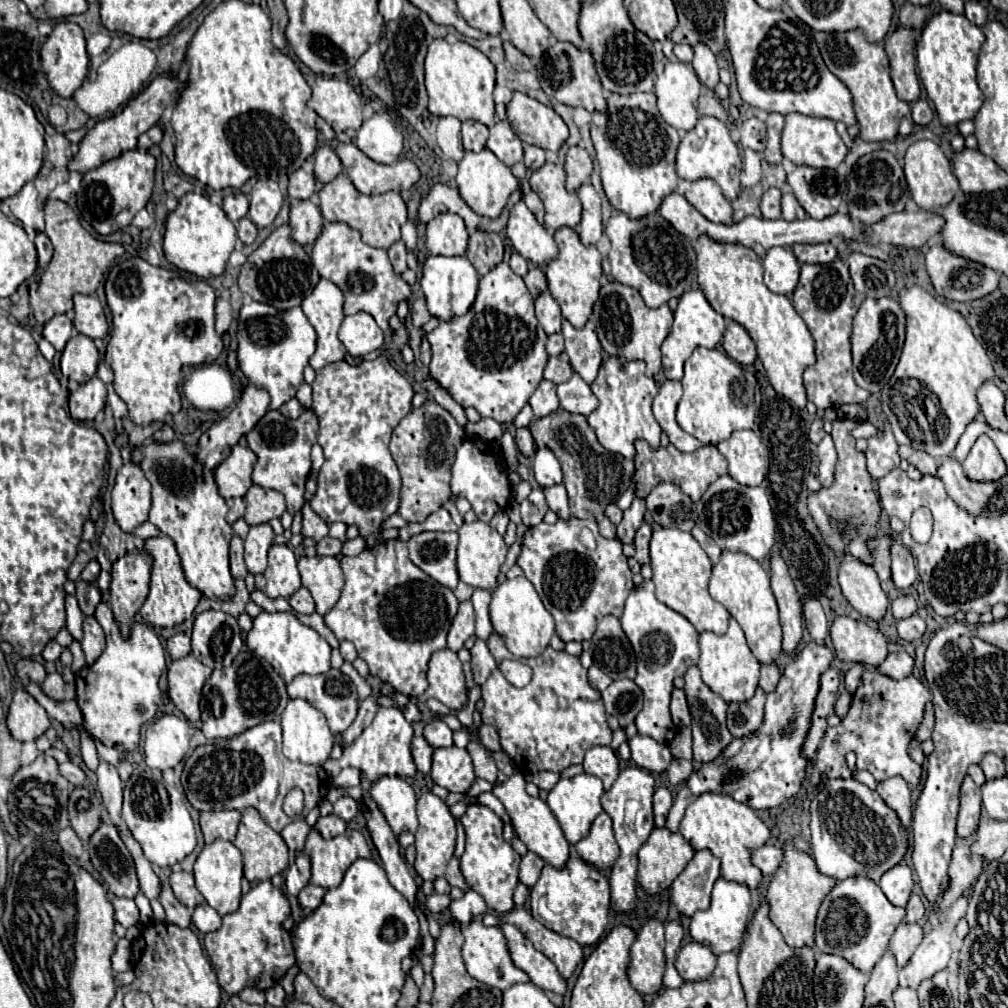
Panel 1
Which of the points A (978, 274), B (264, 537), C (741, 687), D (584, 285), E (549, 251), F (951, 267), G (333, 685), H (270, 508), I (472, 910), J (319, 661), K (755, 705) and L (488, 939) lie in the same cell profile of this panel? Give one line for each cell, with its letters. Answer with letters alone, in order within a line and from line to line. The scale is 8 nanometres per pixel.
A F
B
C
D
E
G
H
I
J
K
L

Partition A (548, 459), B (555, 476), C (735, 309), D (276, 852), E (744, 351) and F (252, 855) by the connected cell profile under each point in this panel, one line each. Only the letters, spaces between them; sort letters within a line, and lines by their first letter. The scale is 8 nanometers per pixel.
A B
C
D F
E

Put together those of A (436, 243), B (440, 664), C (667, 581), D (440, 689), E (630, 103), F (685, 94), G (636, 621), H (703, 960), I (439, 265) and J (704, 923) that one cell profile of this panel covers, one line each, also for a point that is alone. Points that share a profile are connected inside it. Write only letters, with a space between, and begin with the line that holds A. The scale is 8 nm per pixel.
A
B D
C
E
F
G
H
I
J

